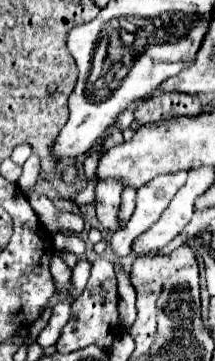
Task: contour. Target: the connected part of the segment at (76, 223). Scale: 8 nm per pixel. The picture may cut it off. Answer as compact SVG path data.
M25 192L25 194L27 194L29 204L37 212L41 224L47 228L49 234L57 234L59 230L71 230L71 232L77 232L79 234L83 230L83 218L81 216L57 208L43 194L37 194L37 192Z

